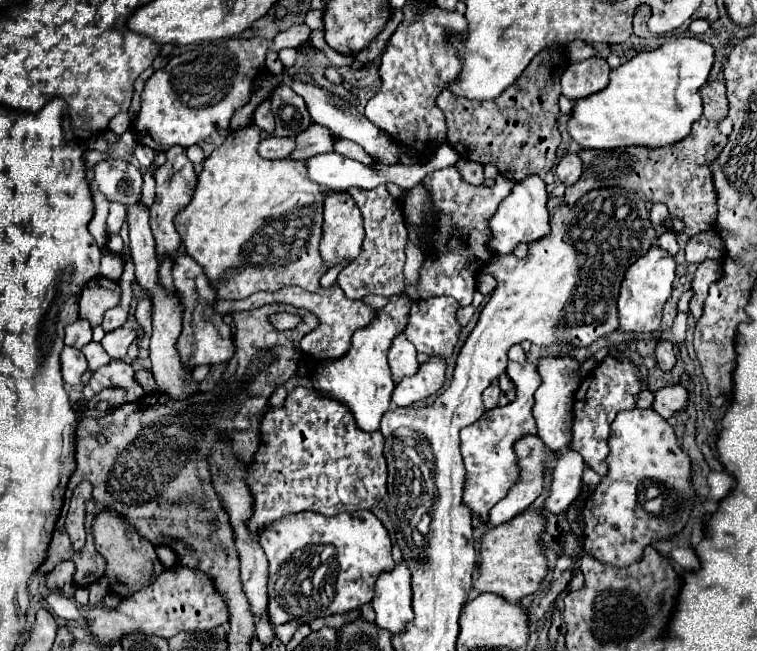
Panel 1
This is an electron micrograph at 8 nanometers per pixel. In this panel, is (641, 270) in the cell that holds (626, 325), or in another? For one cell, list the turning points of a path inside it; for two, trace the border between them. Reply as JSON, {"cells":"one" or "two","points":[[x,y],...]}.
{"cells":"one","points":[[641,313]]}

